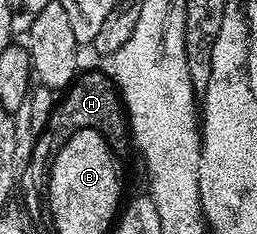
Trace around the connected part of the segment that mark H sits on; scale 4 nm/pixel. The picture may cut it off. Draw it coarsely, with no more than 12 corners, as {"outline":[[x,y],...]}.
{"outline":[[100,70],[77,73],[35,135],[22,172],[28,206],[47,211],[48,177],[74,132],[130,150],[124,100]]}

